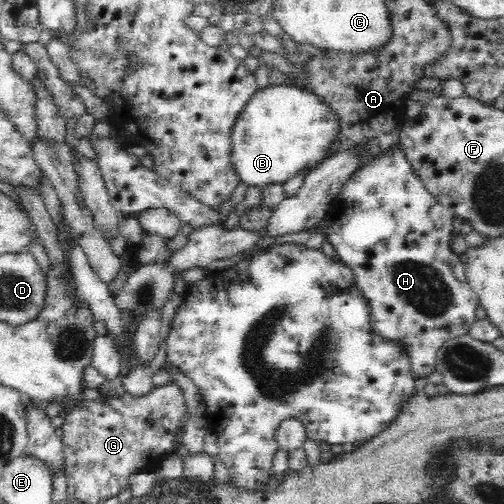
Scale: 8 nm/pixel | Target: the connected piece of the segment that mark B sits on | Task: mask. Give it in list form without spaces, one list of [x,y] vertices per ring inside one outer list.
[[[294,84],[270,85],[259,88],[239,114],[232,128],[232,158],[242,183],[264,187],[284,184],[298,173],[310,172],[329,156],[331,146],[340,139],[340,117],[317,94]]]

